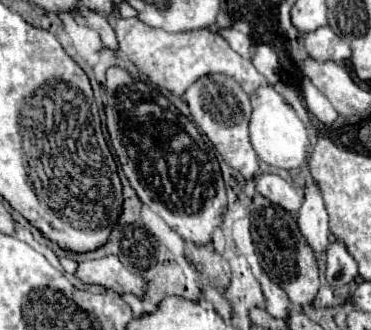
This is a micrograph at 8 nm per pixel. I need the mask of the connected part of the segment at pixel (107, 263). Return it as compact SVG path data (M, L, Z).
M106 255L102 259L80 261L76 269L76 277L84 283L96 283L106 289L114 289L116 293L134 293L142 297L142 277L130 273L116 255Z

